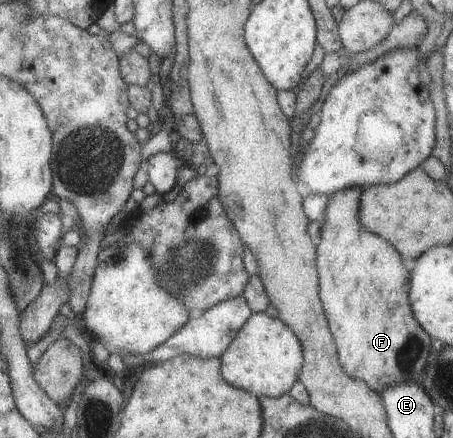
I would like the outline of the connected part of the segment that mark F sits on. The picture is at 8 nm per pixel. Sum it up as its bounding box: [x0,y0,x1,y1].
[315,188,431,393]

